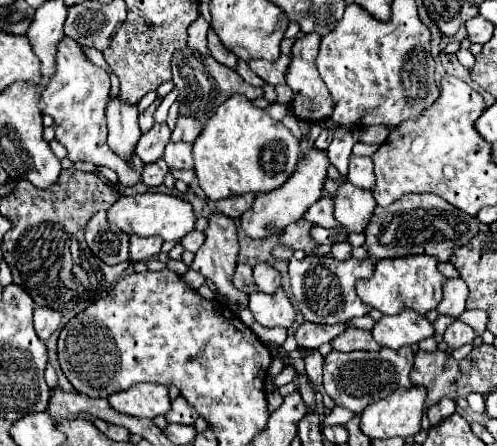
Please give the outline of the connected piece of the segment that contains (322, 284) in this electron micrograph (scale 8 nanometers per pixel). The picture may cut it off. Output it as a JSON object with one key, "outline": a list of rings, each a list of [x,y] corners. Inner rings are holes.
{"outline":[[[306,255],[304,259],[290,259],[290,281],[292,281],[292,293],[298,301],[300,313],[310,323],[322,323],[322,325],[334,325],[334,323],[346,323],[352,317],[362,317],[370,311],[370,305],[366,305],[356,295],[356,279],[372,277],[374,273],[374,261],[370,257],[366,259],[346,259],[338,261],[330,255]]]}

